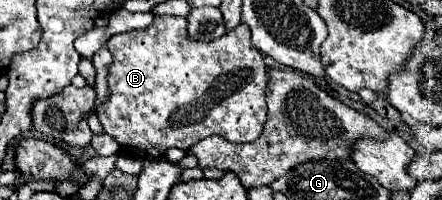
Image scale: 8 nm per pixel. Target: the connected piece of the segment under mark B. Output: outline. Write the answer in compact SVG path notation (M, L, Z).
M154 16L152 26L106 42L114 56L108 72L110 100L98 108L98 118L104 132L130 156L160 158L172 146L190 150L212 134L230 142L252 142L264 130L268 68L250 40L250 26L238 24L212 42L192 40L186 26L186 18Z

